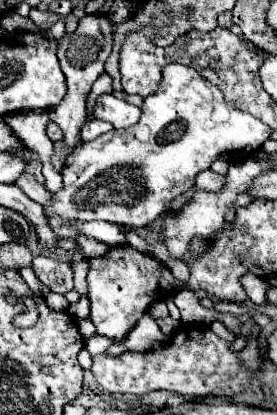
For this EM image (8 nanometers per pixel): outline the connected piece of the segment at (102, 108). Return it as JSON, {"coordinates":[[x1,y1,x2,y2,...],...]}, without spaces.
{"coordinates":[[101,94,95,104,95,118,111,122,115,128,129,128,141,118,141,108,113,96,113,94]]}

